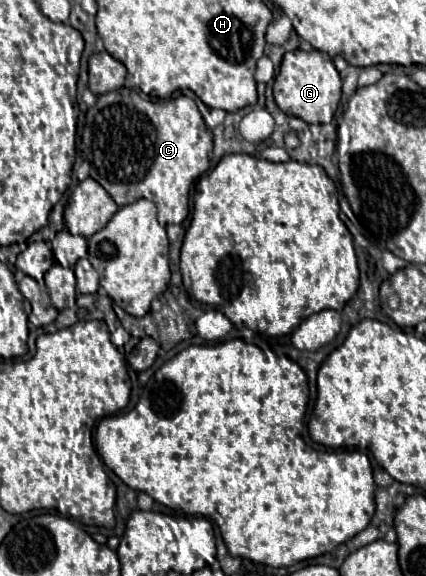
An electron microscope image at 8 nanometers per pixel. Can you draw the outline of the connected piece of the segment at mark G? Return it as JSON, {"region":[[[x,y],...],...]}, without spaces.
{"region":[[[316,49],[312,51],[288,51],[284,53],[280,73],[274,79],[276,105],[286,113],[304,119],[306,123],[330,123],[340,101],[342,79],[332,59]]]}

